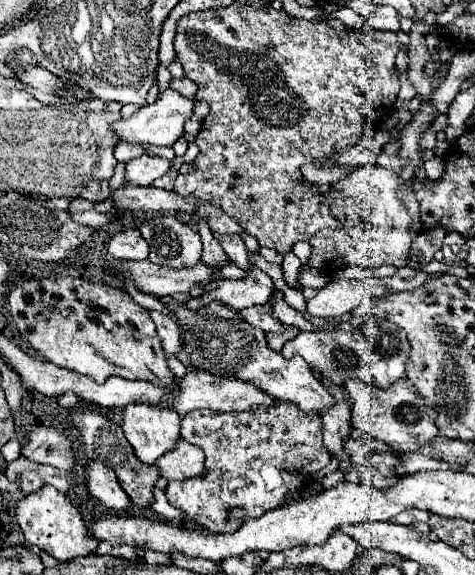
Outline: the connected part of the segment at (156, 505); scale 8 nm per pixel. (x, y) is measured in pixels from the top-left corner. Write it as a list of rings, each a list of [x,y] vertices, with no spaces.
[[[155,489],[153,495],[155,495],[155,499],[153,499],[153,503],[151,503],[151,509],[153,509],[155,513],[159,513],[161,517],[165,517],[165,519],[175,519],[175,521],[183,521],[183,519],[187,517],[181,509],[173,507],[173,505],[167,501],[167,495],[165,495],[161,489]]]

